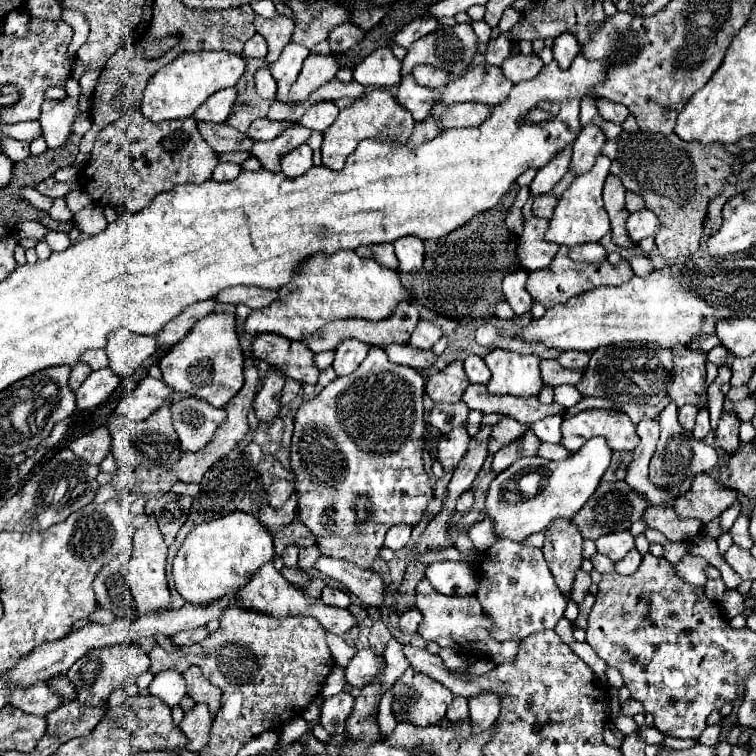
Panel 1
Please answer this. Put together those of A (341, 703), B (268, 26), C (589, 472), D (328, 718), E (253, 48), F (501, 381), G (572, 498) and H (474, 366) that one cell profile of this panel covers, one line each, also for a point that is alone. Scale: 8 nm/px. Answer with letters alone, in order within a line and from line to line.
A D
B
C G
E
F
H

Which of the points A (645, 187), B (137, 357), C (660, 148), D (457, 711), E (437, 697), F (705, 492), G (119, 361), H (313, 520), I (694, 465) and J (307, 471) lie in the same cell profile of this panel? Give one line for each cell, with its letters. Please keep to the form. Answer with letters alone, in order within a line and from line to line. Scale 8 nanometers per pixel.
A C
B G
D
E
F
H J
I

